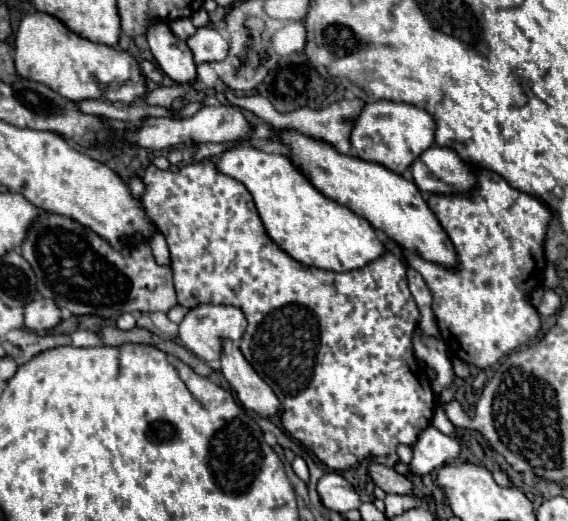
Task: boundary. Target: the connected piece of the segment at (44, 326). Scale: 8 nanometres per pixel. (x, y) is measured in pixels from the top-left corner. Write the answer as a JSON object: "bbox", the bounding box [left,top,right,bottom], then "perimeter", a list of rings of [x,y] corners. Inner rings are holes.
{"bbox":[25,298,61,330],"perimeter":[[[51,298],[33,300],[25,306],[25,326],[29,330],[51,330],[61,322],[61,310]]]}

